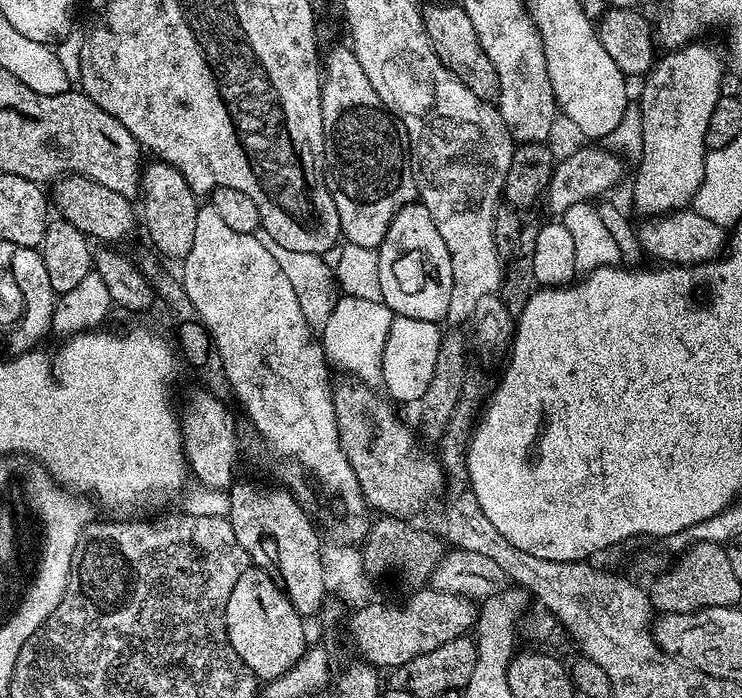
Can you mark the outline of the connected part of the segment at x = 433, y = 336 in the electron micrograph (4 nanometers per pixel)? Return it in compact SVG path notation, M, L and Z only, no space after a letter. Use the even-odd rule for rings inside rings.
M396 316L393 319L381 366L383 387L388 387L387 395L393 401L401 400L404 404L411 400L412 403L419 402L422 394L426 394L426 386L430 386L430 378L434 378L434 362L438 362L438 346L442 335L440 327L435 320L419 320L405 316Z

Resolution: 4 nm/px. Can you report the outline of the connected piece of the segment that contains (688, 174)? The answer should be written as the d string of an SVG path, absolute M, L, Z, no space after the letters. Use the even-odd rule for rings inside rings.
M689 42L683 48L661 55L643 81L644 89L638 101L642 118L642 150L638 157L640 165L636 168L636 181L632 184L632 200L641 217L655 218L687 209L702 186L704 158L708 148L706 126L710 126L710 114L714 114L714 106L722 95L720 87L724 84L724 68L726 72L722 56L720 61L719 54L704 43L708 42Z

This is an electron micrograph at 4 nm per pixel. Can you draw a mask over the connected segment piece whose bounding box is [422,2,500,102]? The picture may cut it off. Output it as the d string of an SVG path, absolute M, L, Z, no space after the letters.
M459 2L452 4L424 4L424 29L428 31L430 42L434 46L434 54L438 54L440 61L446 65L461 82L478 98L489 102L500 99L498 74L490 58L486 58L486 50L482 50L482 42L478 42L478 34L474 34L474 26L470 22L466 10Z

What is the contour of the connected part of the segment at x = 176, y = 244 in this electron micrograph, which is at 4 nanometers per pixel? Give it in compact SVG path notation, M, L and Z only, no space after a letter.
M153 159L151 163L145 163L142 168L142 228L148 231L149 242L165 261L182 262L186 254L190 254L201 205L196 204L197 193L192 191L188 179L178 169L163 160Z

